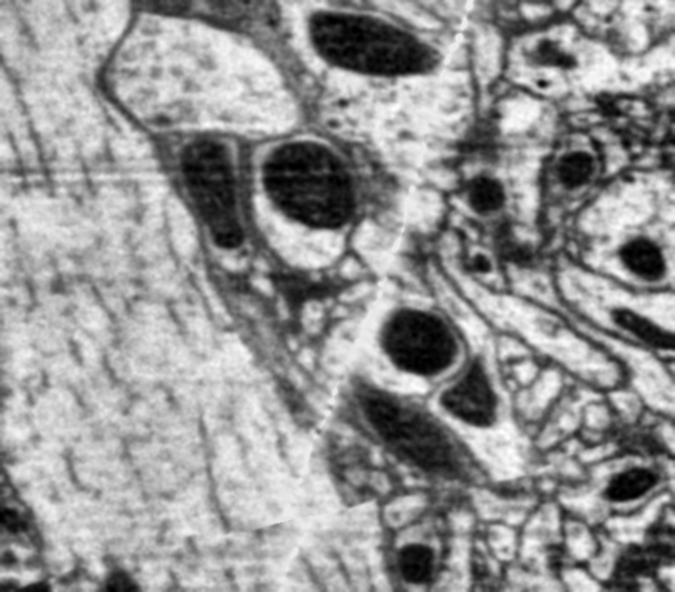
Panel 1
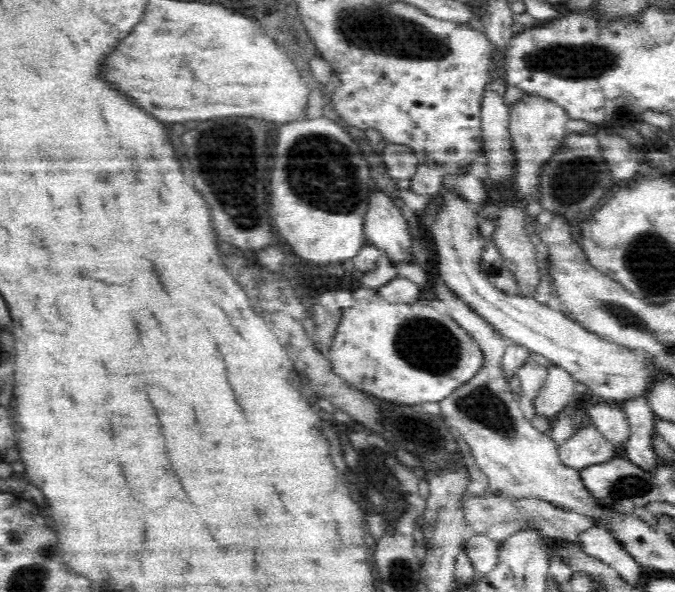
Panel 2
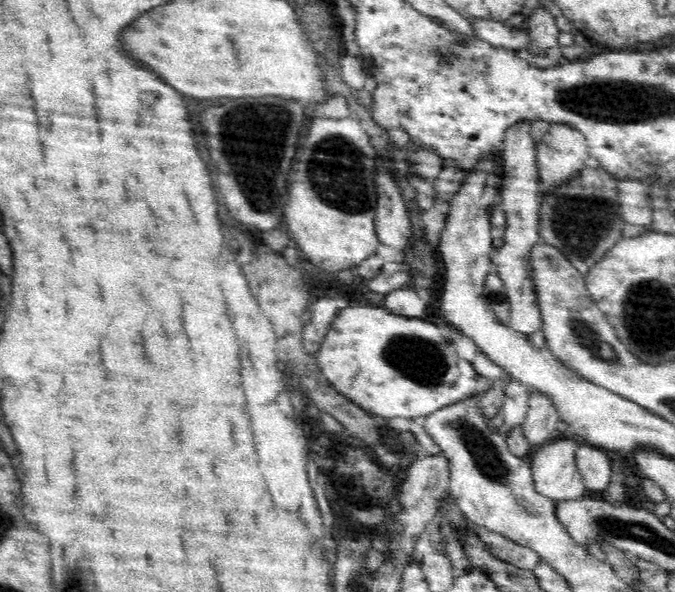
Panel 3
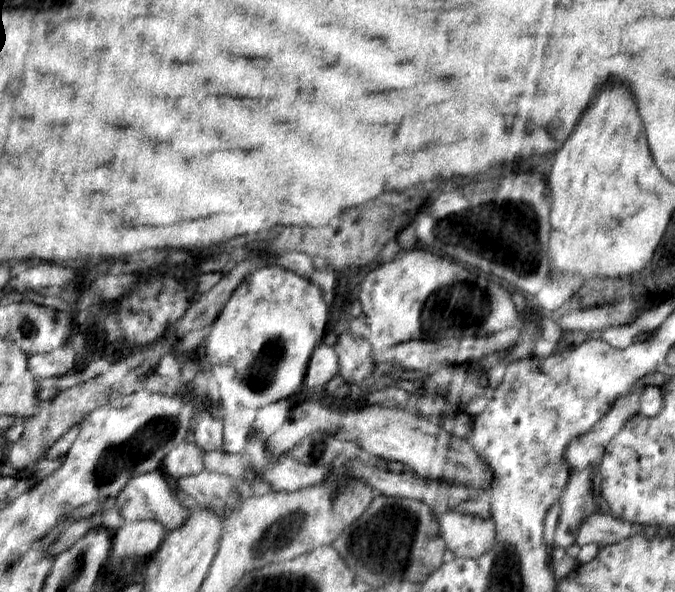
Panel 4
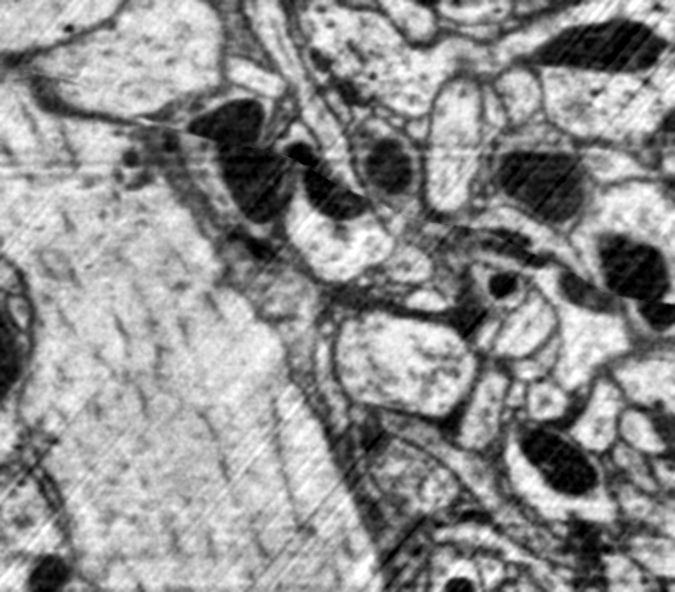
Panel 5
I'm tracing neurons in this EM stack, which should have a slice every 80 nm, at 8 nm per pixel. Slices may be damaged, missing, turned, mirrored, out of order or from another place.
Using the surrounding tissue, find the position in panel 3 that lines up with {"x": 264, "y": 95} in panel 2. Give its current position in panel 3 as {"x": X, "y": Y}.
{"x": 297, "y": 86}

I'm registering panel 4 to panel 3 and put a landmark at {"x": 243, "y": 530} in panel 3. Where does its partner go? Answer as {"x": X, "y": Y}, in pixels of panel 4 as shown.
{"x": 114, "y": 178}

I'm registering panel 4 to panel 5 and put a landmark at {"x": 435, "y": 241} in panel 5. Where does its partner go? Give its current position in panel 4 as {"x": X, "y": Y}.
{"x": 374, "y": 392}

